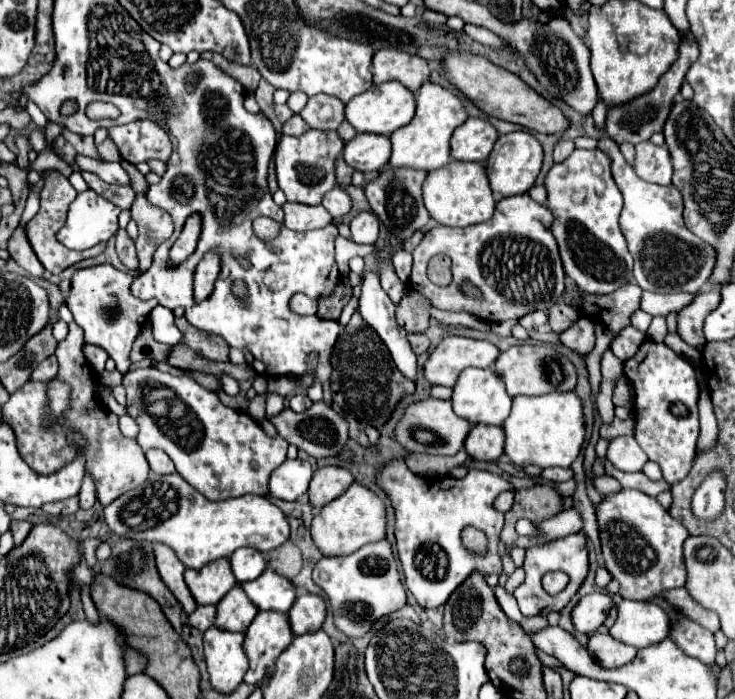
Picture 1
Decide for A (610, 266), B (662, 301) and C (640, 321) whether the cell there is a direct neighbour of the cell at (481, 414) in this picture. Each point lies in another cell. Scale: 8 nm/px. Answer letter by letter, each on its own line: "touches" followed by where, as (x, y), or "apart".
A: apart
B: apart
C: apart

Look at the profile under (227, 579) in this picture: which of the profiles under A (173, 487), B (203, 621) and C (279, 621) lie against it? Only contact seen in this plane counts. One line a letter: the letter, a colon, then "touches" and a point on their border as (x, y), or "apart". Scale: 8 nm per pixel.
A: touches (207, 563)
B: touches (206, 604)
C: apart

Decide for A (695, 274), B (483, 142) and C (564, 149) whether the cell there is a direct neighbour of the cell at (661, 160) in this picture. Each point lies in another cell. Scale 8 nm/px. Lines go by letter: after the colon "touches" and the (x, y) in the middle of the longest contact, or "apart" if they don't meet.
A: touches (647, 181)
B: apart
C: apart

